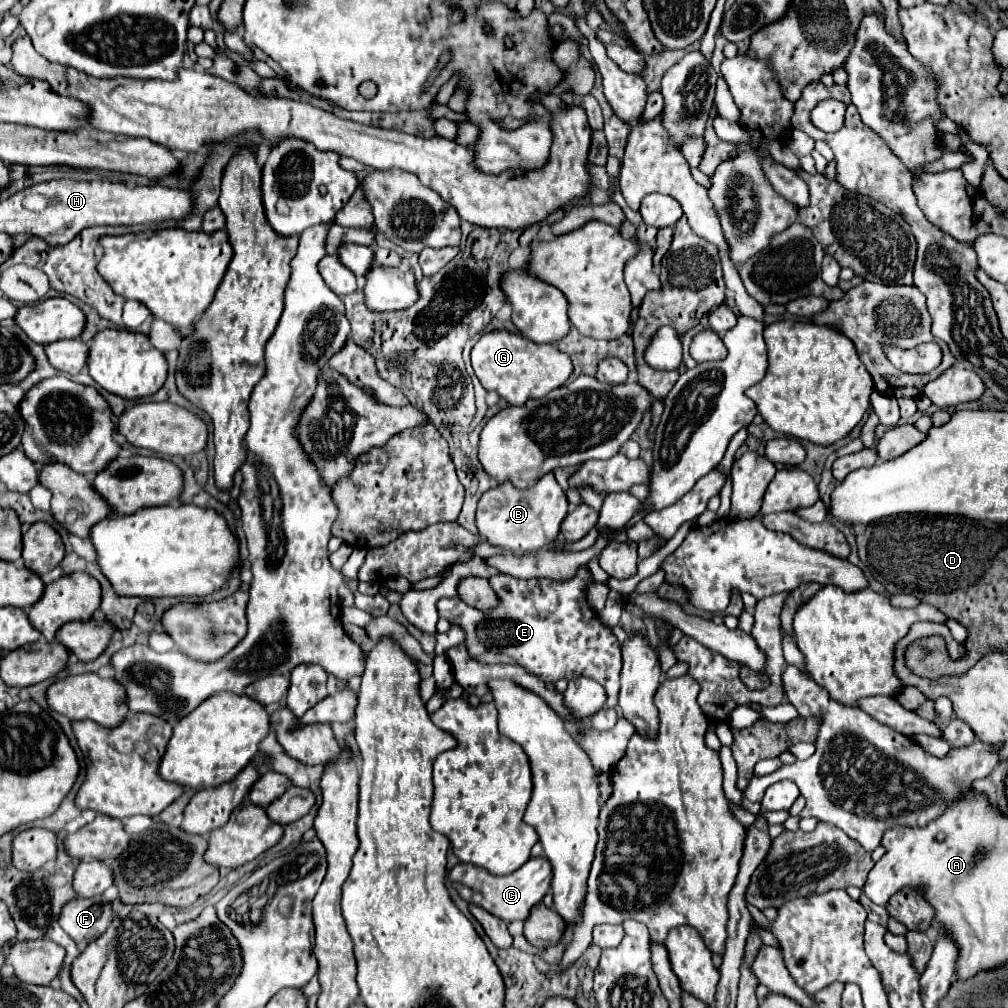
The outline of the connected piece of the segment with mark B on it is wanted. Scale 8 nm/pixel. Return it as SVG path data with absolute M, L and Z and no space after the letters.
M546 473L532 489L516 489L510 481L504 481L504 485L488 489L480 497L476 525L480 535L486 537L488 543L508 551L526 553L538 551L556 541L566 513L568 513L566 493L558 485L556 477L552 473Z

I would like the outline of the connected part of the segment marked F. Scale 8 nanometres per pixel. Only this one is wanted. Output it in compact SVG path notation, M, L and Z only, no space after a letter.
M76 897L62 909L60 927L78 943L80 949L86 949L108 929L112 917L112 901L106 897Z

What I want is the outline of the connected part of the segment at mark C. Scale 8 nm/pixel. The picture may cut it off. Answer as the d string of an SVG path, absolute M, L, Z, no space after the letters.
M530 857L518 871L510 875L490 875L484 869L478 869L474 865L460 863L448 873L448 881L454 883L458 893L474 905L480 905L488 913L504 919L504 921L526 921L530 909L544 899L544 895L550 891L552 883L552 865L546 857Z

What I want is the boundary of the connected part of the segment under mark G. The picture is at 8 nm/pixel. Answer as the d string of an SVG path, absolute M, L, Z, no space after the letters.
M490 331L472 347L472 369L486 391L496 391L510 405L522 407L528 399L540 399L564 385L572 373L572 361L556 345L536 345L510 331Z

